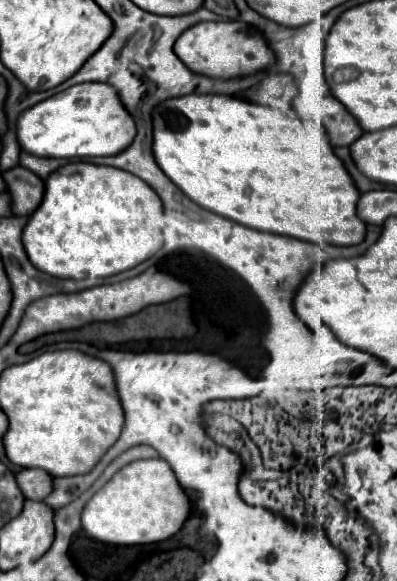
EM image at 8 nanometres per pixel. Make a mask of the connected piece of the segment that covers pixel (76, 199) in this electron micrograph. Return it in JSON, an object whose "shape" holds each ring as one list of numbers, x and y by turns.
{"shape":[[70,162,46,180,46,192,40,208,30,216,22,242,32,264,56,278,106,278,130,270,152,258,162,248,164,208,158,194,130,172,98,166,90,162]]}

